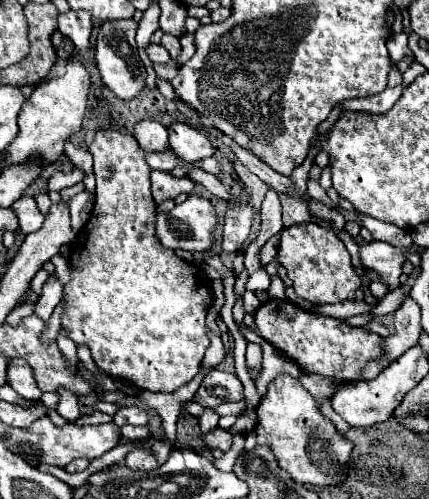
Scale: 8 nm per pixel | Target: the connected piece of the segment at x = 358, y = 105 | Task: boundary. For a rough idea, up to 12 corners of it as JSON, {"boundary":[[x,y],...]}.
{"boundary":[[402,86],[387,87],[374,96],[345,100],[350,111],[386,113],[400,98]]}

